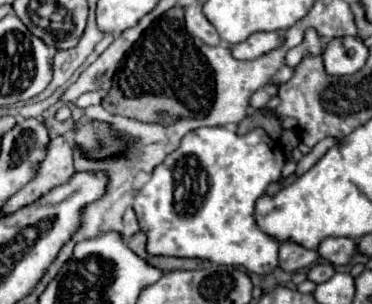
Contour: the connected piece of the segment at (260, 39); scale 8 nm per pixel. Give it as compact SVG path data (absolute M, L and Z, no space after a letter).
M274 30L274 32L256 32L252 38L232 46L232 54L240 60L252 60L262 54L268 54L284 44L284 30Z

